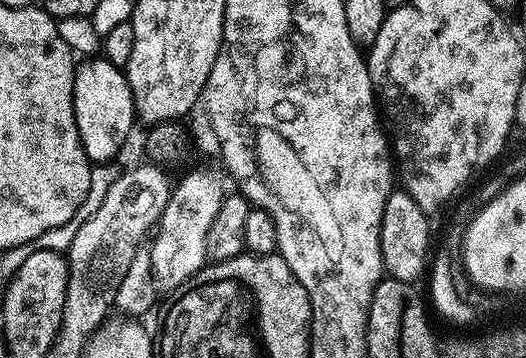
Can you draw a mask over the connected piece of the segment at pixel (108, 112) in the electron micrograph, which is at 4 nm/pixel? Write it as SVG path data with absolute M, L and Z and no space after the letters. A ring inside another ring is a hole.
M103 56L89 57L76 66L76 79L74 80L74 92L72 103L76 120L80 123L80 139L88 152L88 161L97 164L113 161L114 156L120 150L120 145L128 138L128 129L132 122L137 121L136 109L132 103L132 94L128 90L128 75L122 72L121 67L113 66Z

